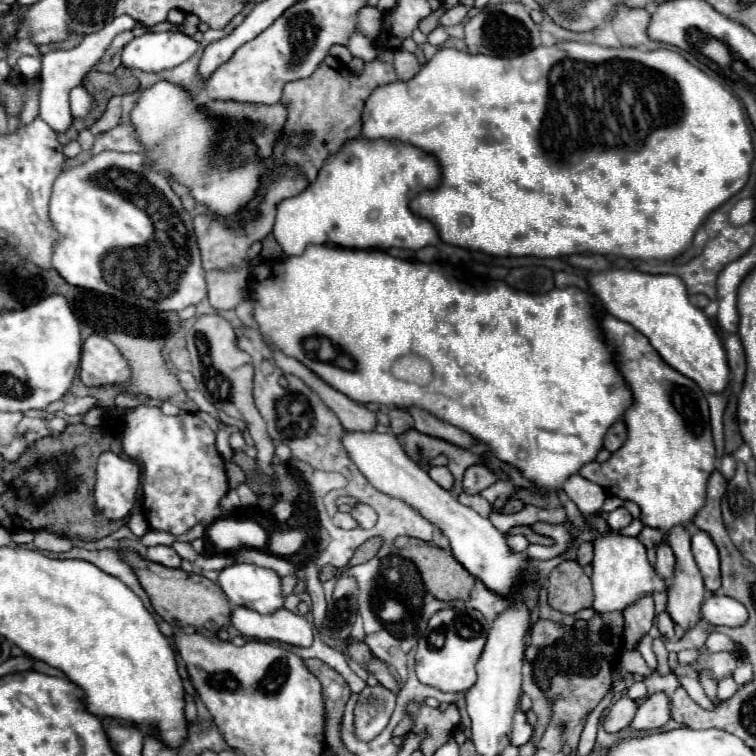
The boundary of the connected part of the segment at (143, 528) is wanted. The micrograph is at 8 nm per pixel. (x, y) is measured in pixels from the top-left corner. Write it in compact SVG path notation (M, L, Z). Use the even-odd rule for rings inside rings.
M132 514L128 520L128 528L136 534L136 536L144 536L148 532L148 524L146 518L142 514Z

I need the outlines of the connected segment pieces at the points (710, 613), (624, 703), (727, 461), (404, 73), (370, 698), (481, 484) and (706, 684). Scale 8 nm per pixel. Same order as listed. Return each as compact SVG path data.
M714 594L702 602L702 616L714 626L742 626L748 618L748 612L734 598Z
M622 696L622 698L610 708L608 716L604 718L604 730L606 730L608 734L614 734L614 732L626 728L626 726L632 722L632 718L634 718L636 708L638 708L636 702L632 702L632 700L628 700L626 696Z
M724 456L722 460L720 460L720 466L718 466L718 472L726 478L726 480L730 480L732 476L734 476L734 468L736 468L736 462L734 462L734 458L732 456Z
M398 48L394 68L396 68L396 74L398 74L400 80L410 80L420 70L420 62L412 52L408 52L404 48Z
M366 686L358 694L358 702L354 708L356 716L356 736L362 742L374 740L388 724L396 706L396 694L386 690L384 686Z
M476 464L476 466L470 466L464 474L464 492L466 494L480 494L484 488L488 488L490 484L494 484L498 480L498 476L494 472L490 472L486 466L482 464Z
M703 671L700 674L700 683L706 695L713 700L716 705L720 704L721 701L717 698L718 682L713 679L707 671Z

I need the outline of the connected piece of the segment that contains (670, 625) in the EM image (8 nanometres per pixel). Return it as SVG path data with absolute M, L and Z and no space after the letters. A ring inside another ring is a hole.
M662 612L662 614L658 616L656 626L658 626L658 630L660 630L660 634L662 634L664 638L674 640L674 620L670 618L670 614L668 614L668 612Z

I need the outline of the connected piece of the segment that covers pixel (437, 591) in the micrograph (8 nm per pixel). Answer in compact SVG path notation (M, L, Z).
M398 538L396 546L404 558L412 560L418 566L428 592L434 594L438 600L452 602L452 600L468 600L470 598L470 592L472 592L476 580L472 578L472 574L468 574L468 570L464 570L464 566L460 566L460 562L456 562L456 558L450 552L446 552L438 546L426 544L422 540L416 540L416 538Z

